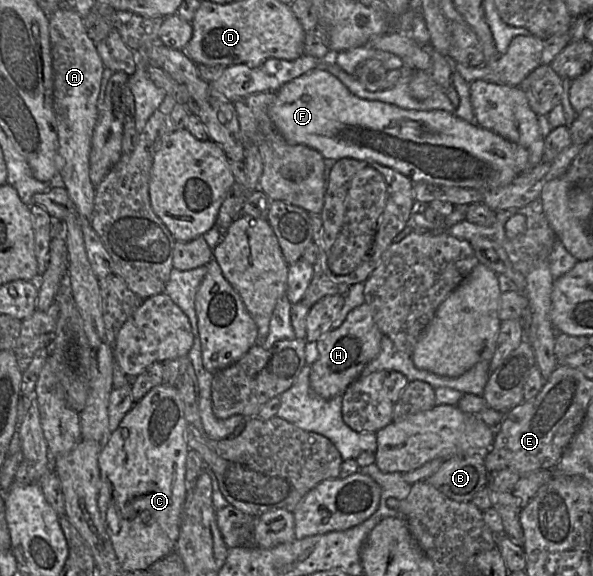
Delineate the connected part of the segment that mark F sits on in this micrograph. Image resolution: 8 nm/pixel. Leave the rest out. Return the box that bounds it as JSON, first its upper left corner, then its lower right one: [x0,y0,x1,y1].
[268,68,529,191]

